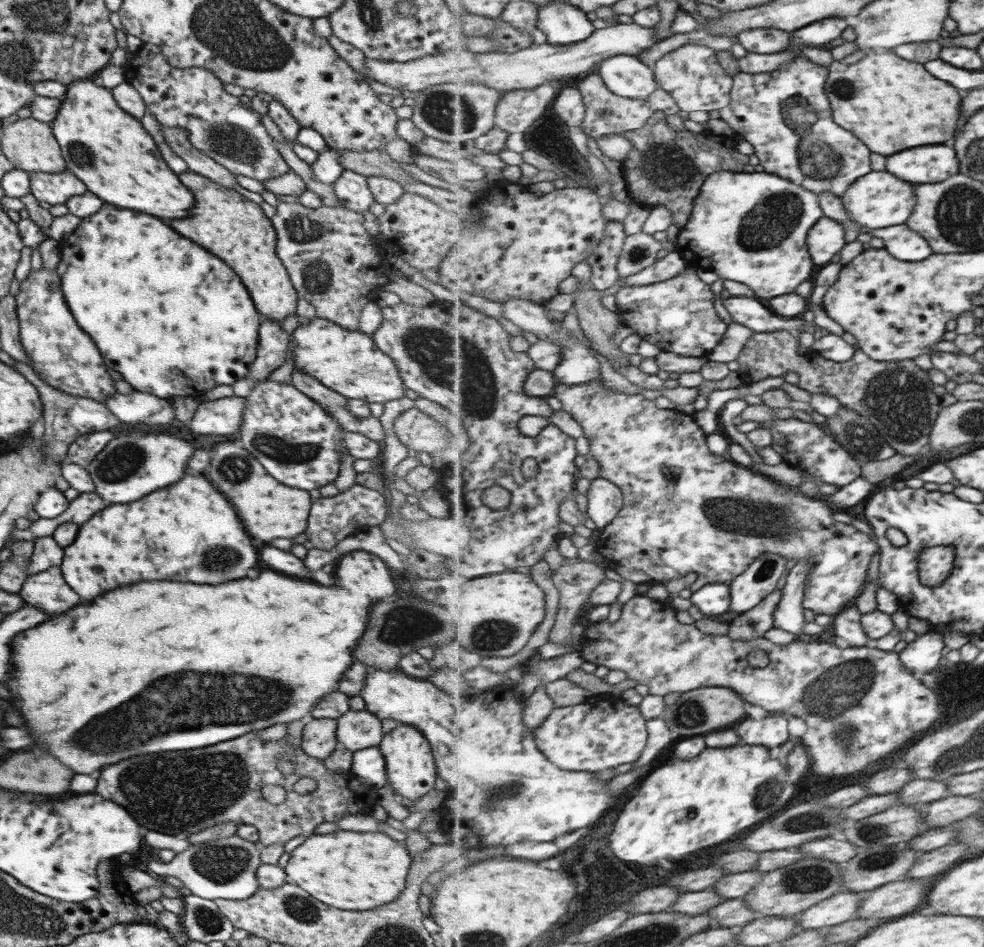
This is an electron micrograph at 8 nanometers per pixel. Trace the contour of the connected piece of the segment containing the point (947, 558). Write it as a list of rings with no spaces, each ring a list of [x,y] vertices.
[[[925,548],[920,556],[920,580],[931,588],[941,586],[956,568],[956,548]]]

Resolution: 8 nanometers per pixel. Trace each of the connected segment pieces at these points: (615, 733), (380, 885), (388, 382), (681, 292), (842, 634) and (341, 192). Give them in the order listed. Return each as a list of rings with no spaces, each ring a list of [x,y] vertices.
[[[602,700],[595,706],[584,703],[555,708],[536,729],[536,740],[541,751],[557,767],[595,773],[639,760],[647,746],[647,728],[648,721],[639,707]]]
[[[339,830],[339,832],[331,832],[331,834],[321,834],[321,836],[314,834],[303,844],[299,844],[295,850],[290,852],[284,873],[287,883],[305,890],[309,896],[313,896],[315,900],[319,900],[327,906],[341,908],[341,910],[369,910],[369,908],[395,900],[395,896],[405,886],[405,874],[411,864],[410,859],[411,856],[407,856],[405,846],[401,846],[399,842],[391,840],[385,834]]]
[[[314,317],[298,324],[289,342],[294,370],[299,368],[346,399],[381,404],[404,396],[405,388],[391,358],[375,348],[371,338],[359,330],[345,330],[330,320]]]
[[[687,268],[681,275],[665,282],[623,288],[615,295],[622,324],[632,326],[637,335],[662,351],[687,357],[709,356],[728,330],[728,320],[715,308],[717,295],[697,276],[696,268]]]
[[[857,606],[847,607],[837,613],[833,621],[834,636],[839,647],[865,647],[870,636],[862,625],[862,612]]]
[[[344,170],[332,183],[341,207],[362,214],[373,204],[374,198],[366,183],[366,177],[352,170]]]

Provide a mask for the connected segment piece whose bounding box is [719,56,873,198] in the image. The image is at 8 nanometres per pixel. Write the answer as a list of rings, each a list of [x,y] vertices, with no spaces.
[[[804,56],[797,57],[792,63],[776,71],[739,72],[734,76],[730,108],[722,108],[719,113],[720,118],[735,131],[735,135],[743,137],[754,147],[754,154],[759,158],[759,164],[765,168],[765,172],[783,176],[817,194],[832,192],[842,198],[857,179],[873,172],[873,152],[865,146],[863,140],[833,122],[833,109],[826,91],[829,75],[829,66],[815,64]]]

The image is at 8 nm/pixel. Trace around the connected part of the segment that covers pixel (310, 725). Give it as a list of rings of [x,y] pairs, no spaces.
[[[312,719],[305,721],[300,750],[309,757],[324,760],[335,750],[338,740],[335,737],[335,719]]]

